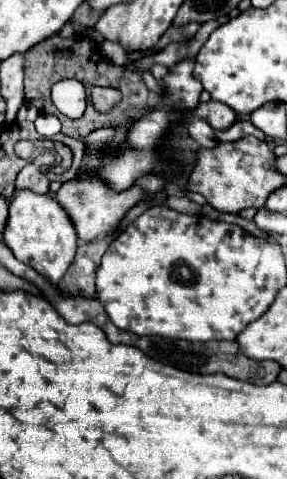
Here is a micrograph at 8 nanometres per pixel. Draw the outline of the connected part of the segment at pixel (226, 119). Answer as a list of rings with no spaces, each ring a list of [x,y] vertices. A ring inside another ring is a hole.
[[[219,101],[199,103],[191,113],[195,117],[207,121],[213,129],[227,129],[235,121],[235,111],[231,111],[231,107],[227,107]]]

